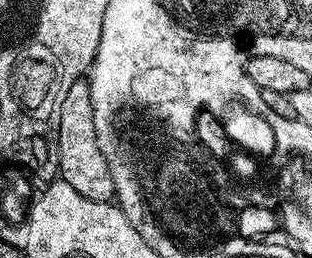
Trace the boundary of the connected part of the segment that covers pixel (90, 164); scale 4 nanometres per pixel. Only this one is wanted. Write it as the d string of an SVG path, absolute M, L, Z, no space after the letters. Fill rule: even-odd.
M82 80L67 88L67 96L63 99L63 112L59 112L59 156L60 181L71 184L79 196L96 202L113 202L115 184L111 180L111 168L107 168L107 160L103 160L103 152L99 152L99 140L95 138L95 116L91 112L91 92L88 81Z

